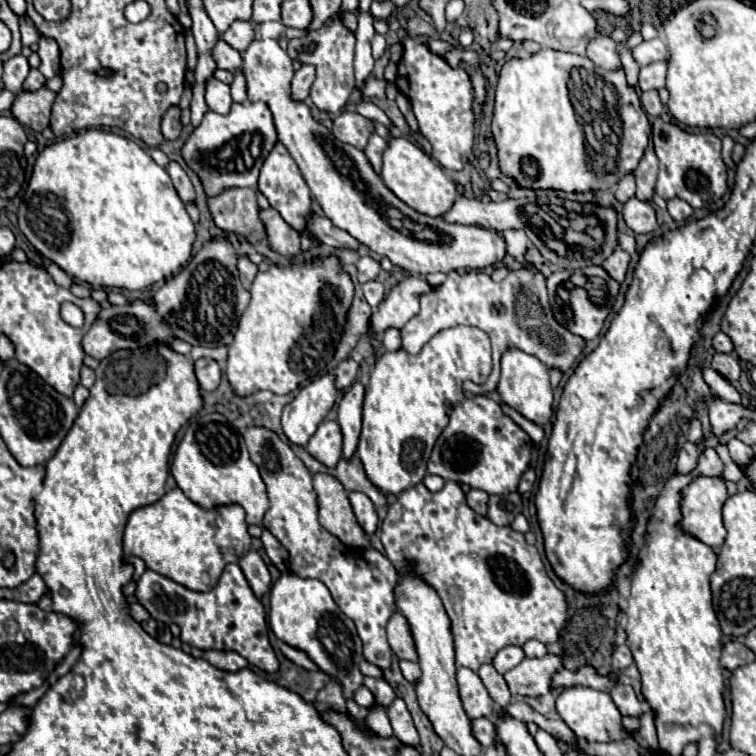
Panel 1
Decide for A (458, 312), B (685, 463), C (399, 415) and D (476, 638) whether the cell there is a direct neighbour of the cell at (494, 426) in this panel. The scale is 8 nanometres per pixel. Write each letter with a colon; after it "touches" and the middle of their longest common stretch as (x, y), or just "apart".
A: touches (478, 394)
B: apart
C: touches (442, 430)
D: touches (452, 480)

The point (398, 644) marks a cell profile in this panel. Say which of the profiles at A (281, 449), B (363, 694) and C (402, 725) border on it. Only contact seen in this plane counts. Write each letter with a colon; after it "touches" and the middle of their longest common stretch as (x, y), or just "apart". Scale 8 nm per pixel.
A: touches (386, 633)
B: apart
C: apart

